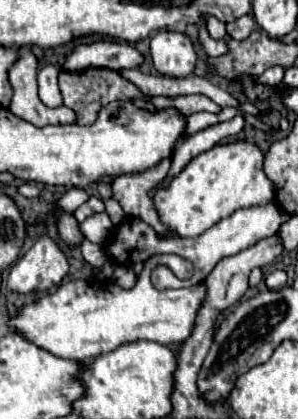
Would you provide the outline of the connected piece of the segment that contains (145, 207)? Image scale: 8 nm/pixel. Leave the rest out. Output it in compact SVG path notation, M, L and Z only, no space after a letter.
M165 159L159 163L159 167L153 167L145 173L137 173L137 175L119 175L113 177L111 187L113 187L113 197L119 201L119 205L123 207L123 211L131 217L139 217L145 223L149 223L159 235L173 235L169 233L157 213L153 211L153 203L149 203L149 191L155 189L157 185L163 183L163 179L167 177L171 167L171 161Z

